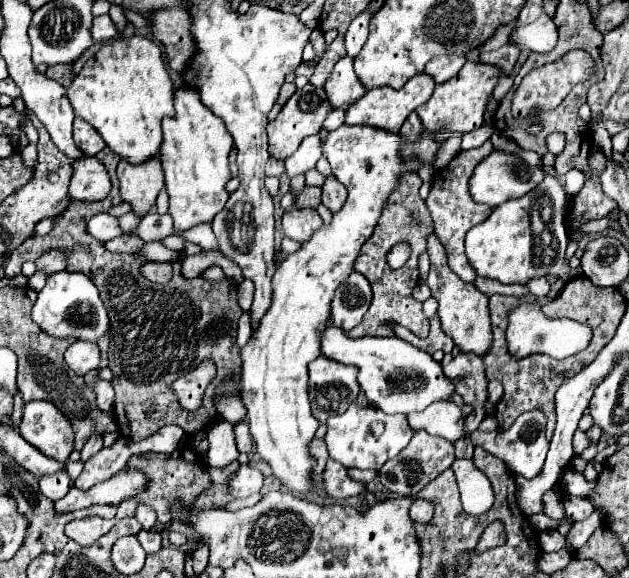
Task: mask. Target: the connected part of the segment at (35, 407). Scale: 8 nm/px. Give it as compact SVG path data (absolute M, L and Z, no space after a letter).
M47 400L27 402L19 434L45 456L67 462L73 450L73 428L69 420Z

